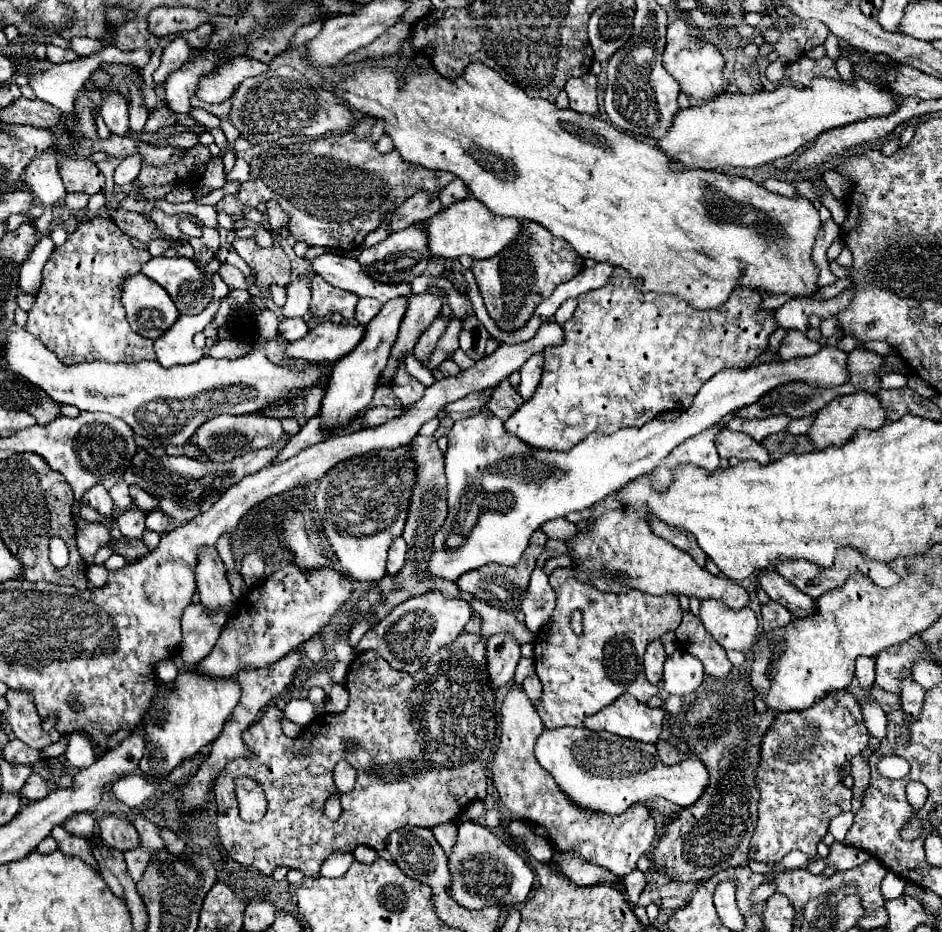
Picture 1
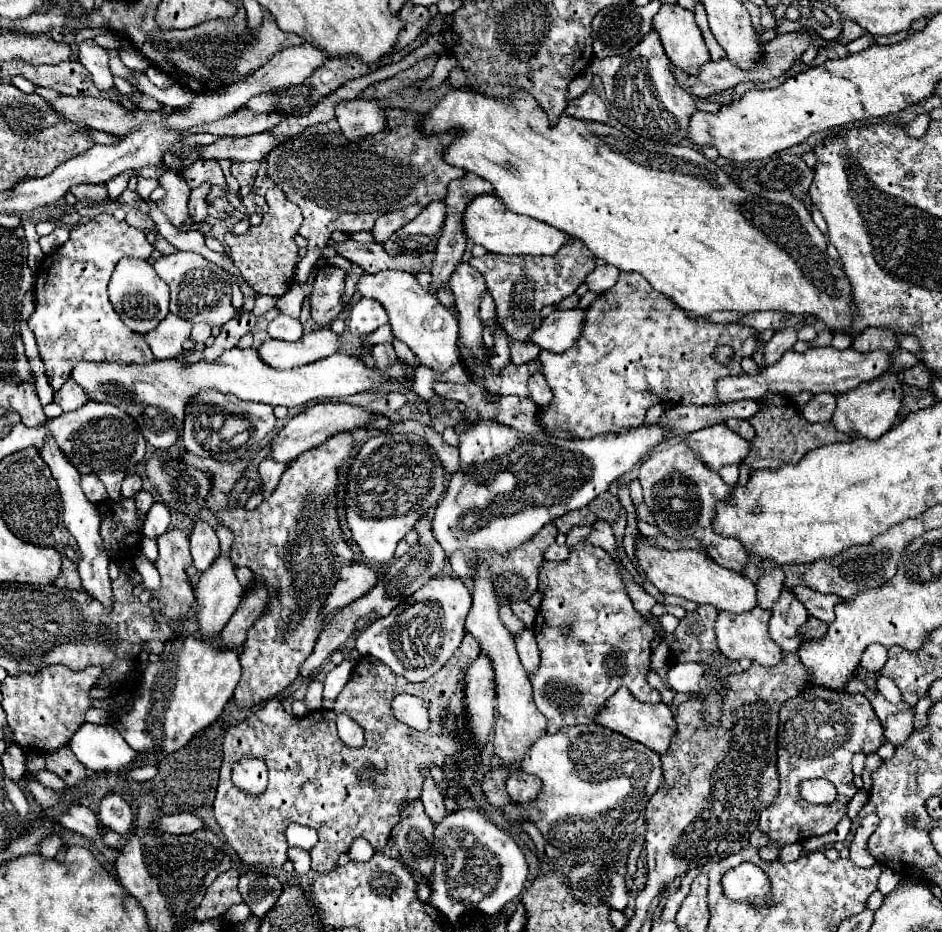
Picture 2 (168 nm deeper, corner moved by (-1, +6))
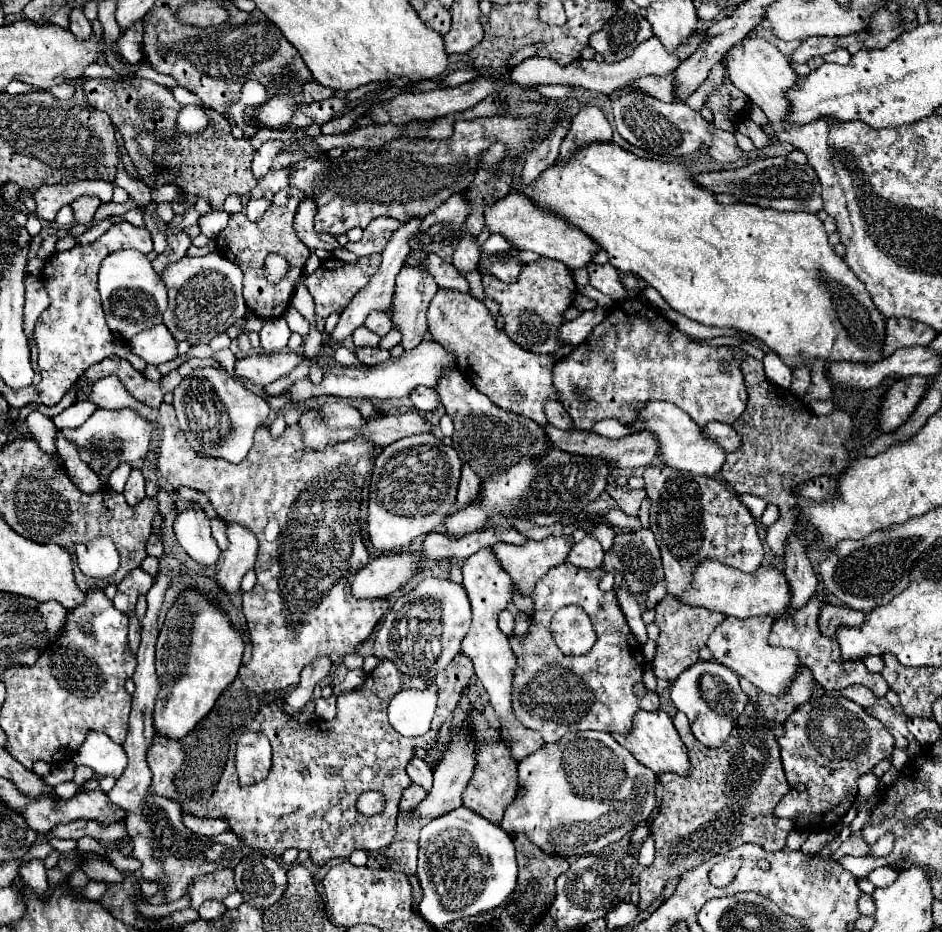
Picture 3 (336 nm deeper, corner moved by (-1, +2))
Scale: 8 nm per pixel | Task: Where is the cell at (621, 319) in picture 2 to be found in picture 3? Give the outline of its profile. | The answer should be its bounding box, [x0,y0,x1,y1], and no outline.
[553,275,747,431]

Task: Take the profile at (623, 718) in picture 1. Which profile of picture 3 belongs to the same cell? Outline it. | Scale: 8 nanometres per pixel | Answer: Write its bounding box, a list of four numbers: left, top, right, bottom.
[611,711,689,773]

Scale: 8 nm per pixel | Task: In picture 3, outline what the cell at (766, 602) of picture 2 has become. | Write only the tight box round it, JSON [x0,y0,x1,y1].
[721,357,855,561]

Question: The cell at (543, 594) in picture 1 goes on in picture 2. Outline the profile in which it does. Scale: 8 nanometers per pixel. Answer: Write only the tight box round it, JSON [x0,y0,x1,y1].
[545,545,571,561]

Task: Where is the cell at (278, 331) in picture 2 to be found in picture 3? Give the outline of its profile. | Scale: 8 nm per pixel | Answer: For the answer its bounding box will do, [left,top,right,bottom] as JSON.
[259,317,291,353]

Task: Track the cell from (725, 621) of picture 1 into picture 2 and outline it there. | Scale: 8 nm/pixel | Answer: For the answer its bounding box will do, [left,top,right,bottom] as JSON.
[715,607,781,667]

